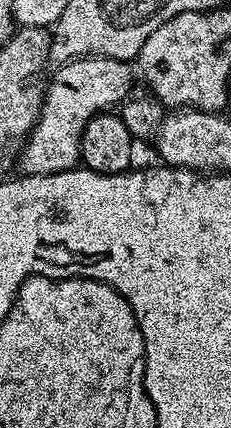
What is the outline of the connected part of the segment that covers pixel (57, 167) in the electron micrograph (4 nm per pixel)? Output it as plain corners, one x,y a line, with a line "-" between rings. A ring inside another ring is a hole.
82,57
58,66
49,88
43,91
41,118
19,148
20,170
27,175
74,170
81,158
81,138
89,120
129,99
129,67
120,59
100,57

